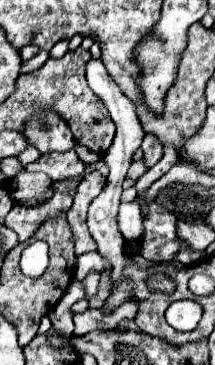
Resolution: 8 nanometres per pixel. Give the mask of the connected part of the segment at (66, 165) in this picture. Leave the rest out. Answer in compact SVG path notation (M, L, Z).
M74 150L42 154L36 162L26 166L26 170L30 170L30 172L48 174L52 182L60 182L64 178L78 178L86 172L86 168L88 168L88 164L82 164Z

